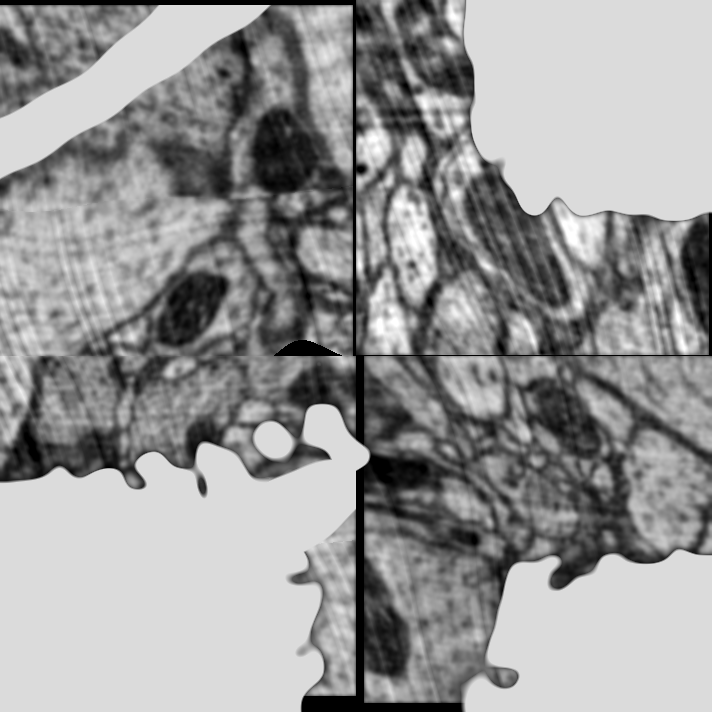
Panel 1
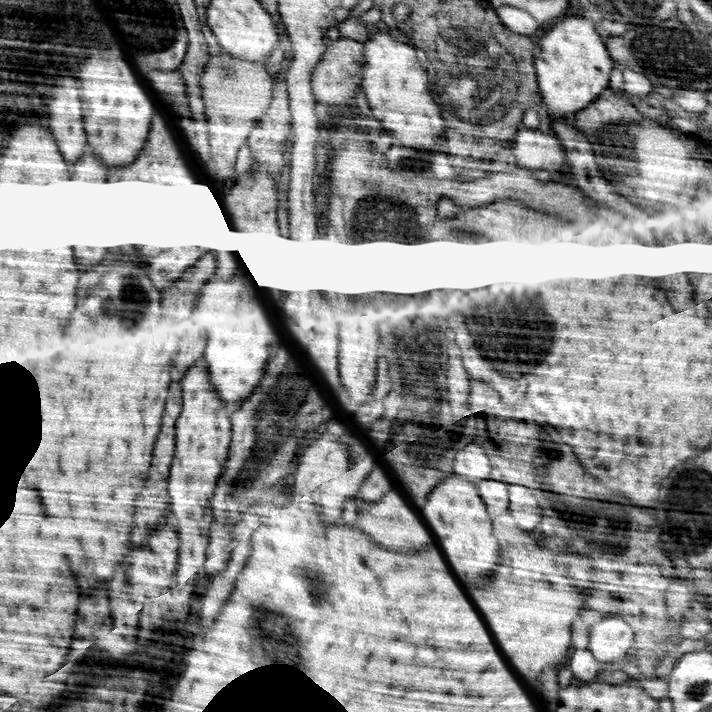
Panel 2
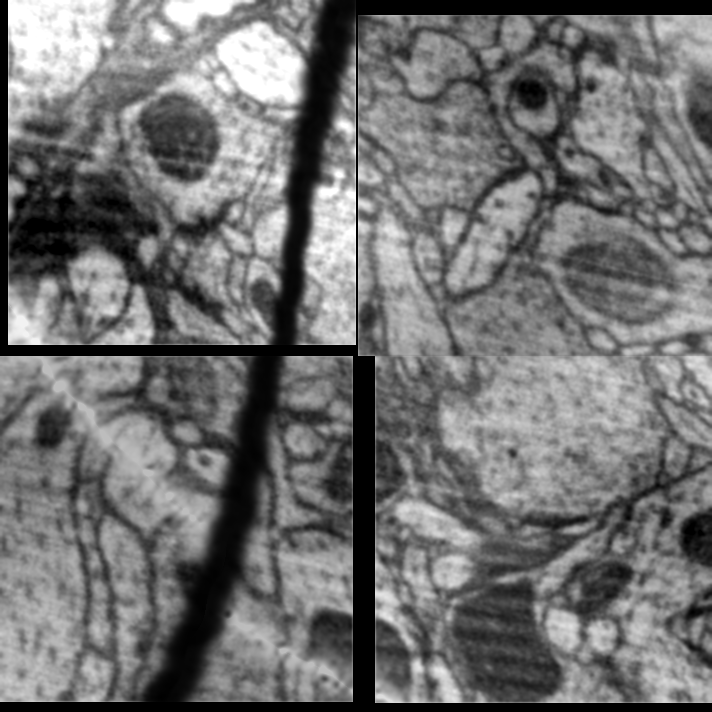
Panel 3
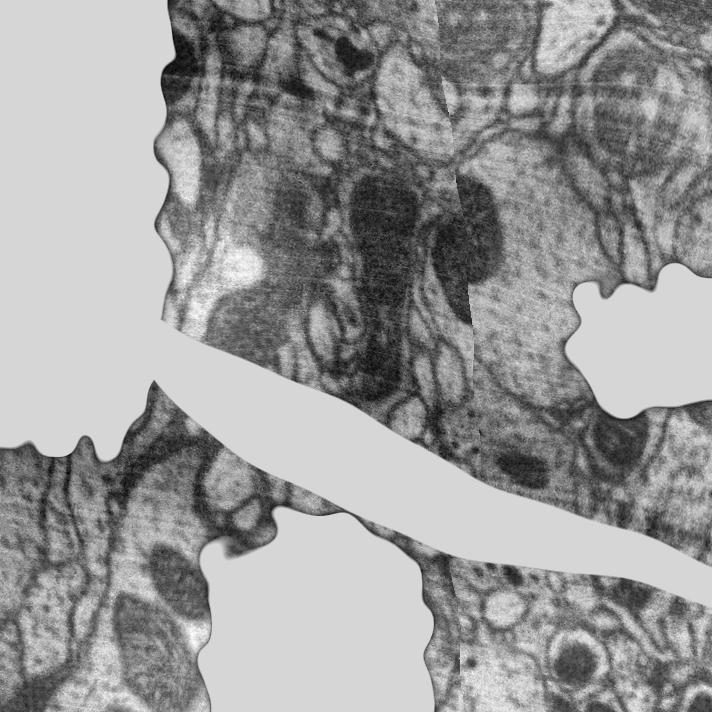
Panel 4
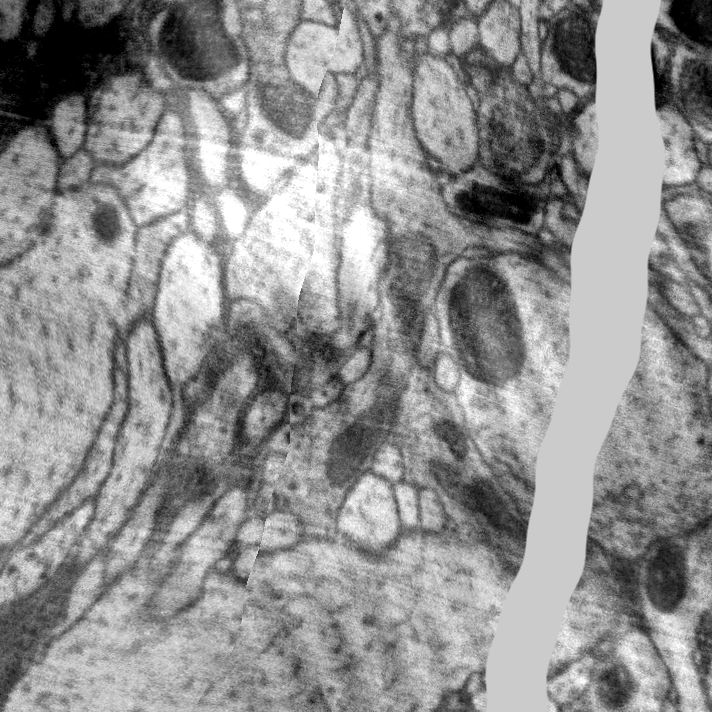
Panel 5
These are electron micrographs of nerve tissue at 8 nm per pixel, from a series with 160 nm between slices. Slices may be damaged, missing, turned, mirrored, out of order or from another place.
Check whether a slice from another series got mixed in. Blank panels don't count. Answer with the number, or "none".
none

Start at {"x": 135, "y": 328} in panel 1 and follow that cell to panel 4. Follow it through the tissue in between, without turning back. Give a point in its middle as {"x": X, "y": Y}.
{"x": 505, "y": 608}

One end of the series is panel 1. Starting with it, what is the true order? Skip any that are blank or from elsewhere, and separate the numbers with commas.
1, 5, 2, 4, 3

